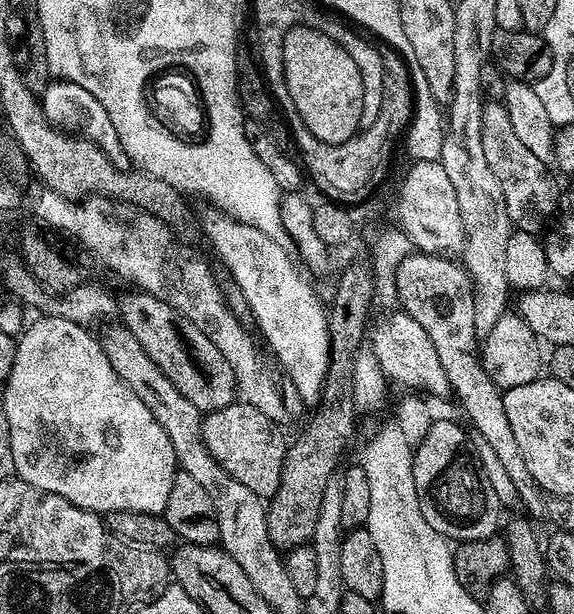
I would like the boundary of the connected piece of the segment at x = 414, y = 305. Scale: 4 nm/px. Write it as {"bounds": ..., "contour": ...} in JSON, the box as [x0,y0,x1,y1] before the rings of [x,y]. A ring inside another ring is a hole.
{"bounds":[392,251,546,517],"contour":[[[411,251],[410,255],[404,257],[400,262],[400,266],[394,271],[392,283],[398,291],[398,300],[401,311],[407,312],[412,318],[416,318],[416,322],[420,322],[420,327],[428,334],[428,338],[432,338],[432,346],[436,346],[436,354],[440,354],[440,366],[444,366],[444,370],[450,379],[450,387],[453,395],[458,395],[458,404],[466,411],[466,416],[470,419],[470,424],[479,432],[481,443],[490,447],[491,456],[500,458],[504,470],[512,478],[512,486],[516,486],[516,494],[520,501],[521,507],[527,508],[531,512],[531,517],[541,517],[546,510],[546,500],[544,493],[539,488],[538,483],[532,478],[532,474],[528,474],[528,465],[524,462],[524,454],[520,454],[520,446],[516,446],[516,438],[512,435],[512,426],[508,423],[508,416],[504,414],[504,402],[502,401],[502,392],[500,389],[489,382],[478,384],[478,376],[474,372],[462,372],[462,352],[475,351],[476,339],[473,332],[473,292],[474,286],[470,279],[469,273],[461,263],[453,264],[453,259],[447,258],[445,255],[430,255],[427,252]]]}

